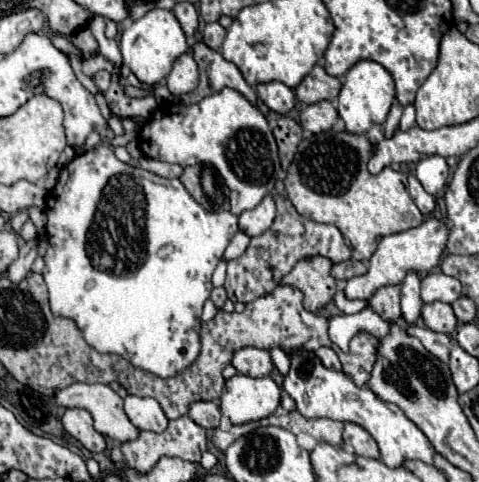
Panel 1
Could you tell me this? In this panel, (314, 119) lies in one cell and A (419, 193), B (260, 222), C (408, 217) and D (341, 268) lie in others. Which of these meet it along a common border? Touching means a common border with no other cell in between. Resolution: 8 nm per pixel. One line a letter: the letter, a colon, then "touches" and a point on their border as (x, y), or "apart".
A: apart
B: apart
C: touches (319, 132)
D: apart

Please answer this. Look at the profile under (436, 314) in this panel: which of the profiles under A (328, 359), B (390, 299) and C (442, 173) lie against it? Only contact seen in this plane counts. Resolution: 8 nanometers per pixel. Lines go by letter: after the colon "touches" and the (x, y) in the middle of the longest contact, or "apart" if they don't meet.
A: apart
B: apart
C: apart

